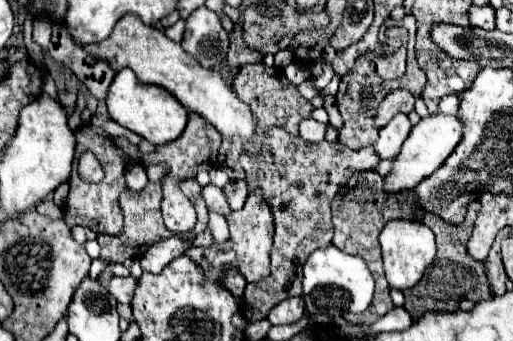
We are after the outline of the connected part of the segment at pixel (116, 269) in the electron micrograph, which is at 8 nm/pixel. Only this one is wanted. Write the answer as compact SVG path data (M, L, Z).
M109 264L109 266L103 270L103 274L99 276L99 282L105 284L111 276L129 276L129 272L127 272L127 268L121 266L121 264Z

